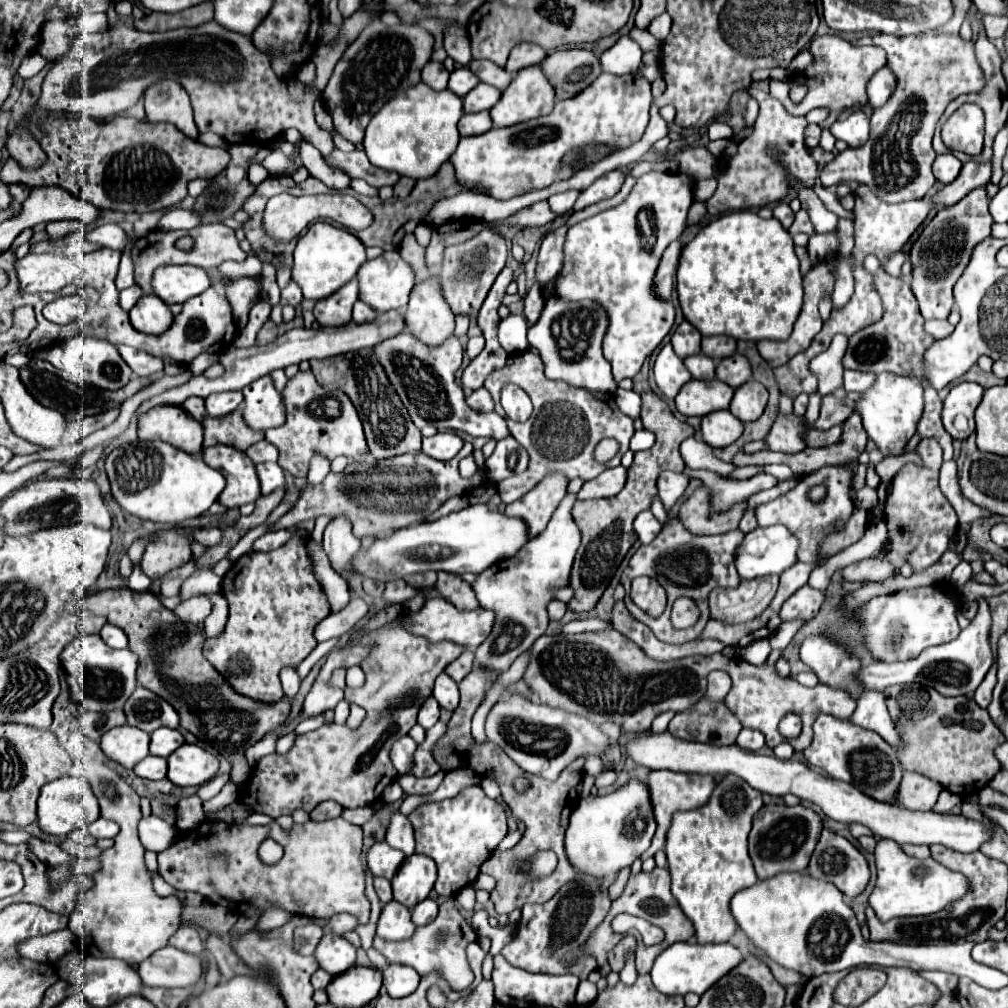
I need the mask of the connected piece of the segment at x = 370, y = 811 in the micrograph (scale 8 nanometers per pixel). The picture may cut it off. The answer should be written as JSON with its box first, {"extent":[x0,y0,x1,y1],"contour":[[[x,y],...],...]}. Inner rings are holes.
{"extent":[342,807,376,825],"contour":[[[358,807],[358,809],[344,809],[342,817],[354,825],[364,825],[366,821],[370,821],[376,815],[376,807]]]}

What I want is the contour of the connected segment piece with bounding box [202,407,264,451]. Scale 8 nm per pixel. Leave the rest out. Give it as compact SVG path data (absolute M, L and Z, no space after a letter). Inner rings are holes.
M238 407L234 413L226 417L218 417L218 419L206 417L202 425L204 425L204 447L222 443L222 445L230 445L240 451L246 451L252 443L264 439L262 431L254 431L246 425L242 407Z

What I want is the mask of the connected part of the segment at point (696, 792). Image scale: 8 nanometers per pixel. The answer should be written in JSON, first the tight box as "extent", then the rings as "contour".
{"extent":[642,769,716,859],"contour":[[[666,769],[650,771],[646,783],[650,785],[650,793],[652,793],[650,797],[654,797],[654,815],[658,821],[658,829],[652,839],[652,845],[648,847],[646,853],[642,853],[642,859],[652,857],[656,851],[660,851],[666,845],[666,831],[670,829],[670,821],[676,811],[690,811],[690,809],[704,807],[716,787],[716,781],[712,777],[690,777],[686,773],[674,773],[674,771],[666,771]]]}

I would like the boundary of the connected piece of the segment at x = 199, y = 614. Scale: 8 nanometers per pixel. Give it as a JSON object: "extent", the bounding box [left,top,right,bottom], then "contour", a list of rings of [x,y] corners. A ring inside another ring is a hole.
{"extent":[176,595,212,625],"contour":[[[198,595],[198,597],[192,597],[188,601],[184,601],[182,605],[178,605],[178,611],[176,615],[186,621],[186,623],[194,623],[194,625],[200,625],[212,611],[212,601],[210,597],[206,595]]]}

